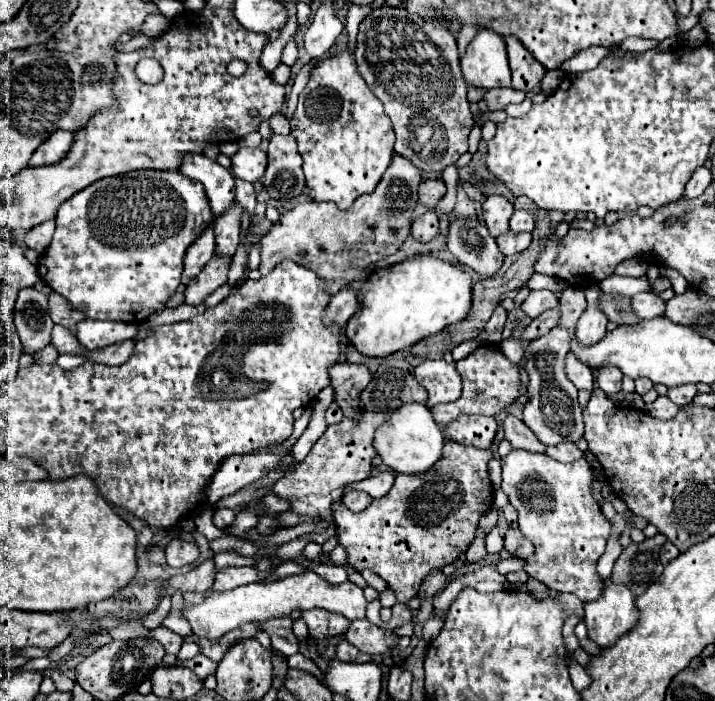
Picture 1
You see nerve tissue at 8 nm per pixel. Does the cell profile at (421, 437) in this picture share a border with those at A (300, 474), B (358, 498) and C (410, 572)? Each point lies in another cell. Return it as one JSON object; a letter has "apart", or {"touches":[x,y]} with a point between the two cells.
{"A":{"touches":[375,431]},"B":"apart","C":{"touches":[431,467]}}

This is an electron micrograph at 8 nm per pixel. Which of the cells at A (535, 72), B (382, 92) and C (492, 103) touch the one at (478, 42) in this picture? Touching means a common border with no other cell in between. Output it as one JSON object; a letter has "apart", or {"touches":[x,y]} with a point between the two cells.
{"A":{"touches":[508,61]},"B":{"touches":[462,73]},"C":{"touches":[498,87]}}

